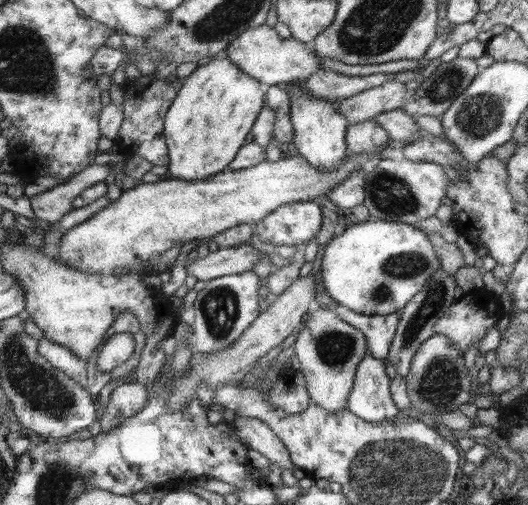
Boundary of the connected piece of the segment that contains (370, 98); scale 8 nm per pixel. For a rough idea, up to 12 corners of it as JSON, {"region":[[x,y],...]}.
{"region":[[393,80],[337,101],[349,125],[403,109],[405,84]]}

